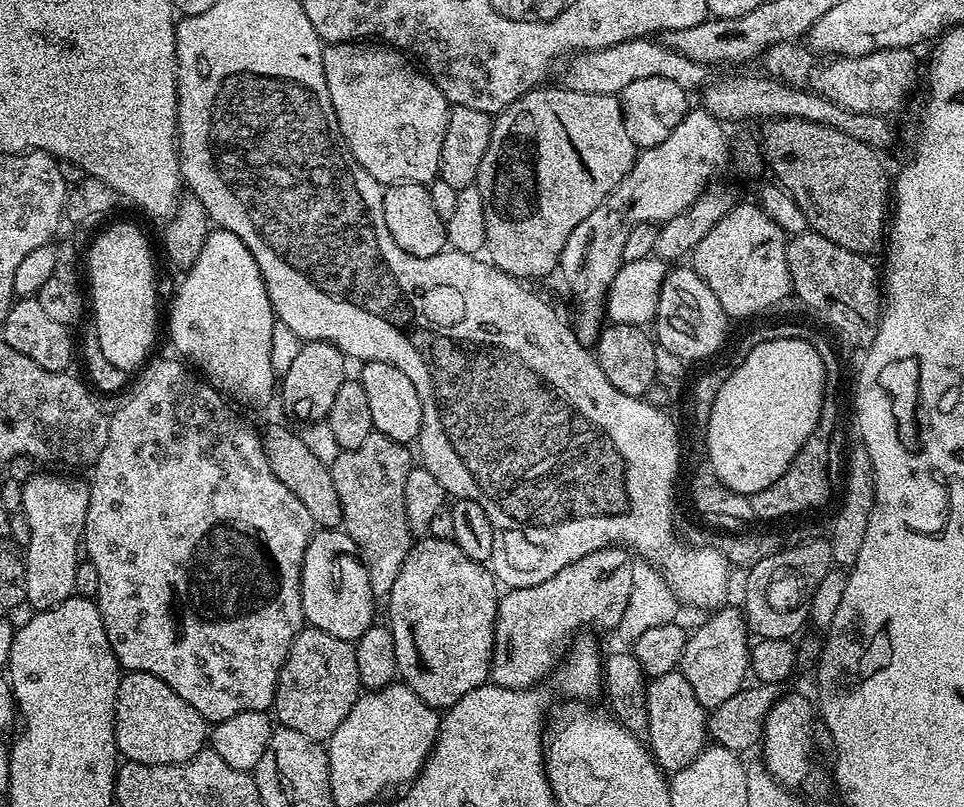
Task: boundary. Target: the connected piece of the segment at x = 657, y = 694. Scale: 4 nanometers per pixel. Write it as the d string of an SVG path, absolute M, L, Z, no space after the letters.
M679 670L651 677L647 686L646 714L649 715L649 734L646 744L661 769L673 774L689 767L705 749L709 739L708 712L700 705L698 698L694 698L690 682L686 682Z

